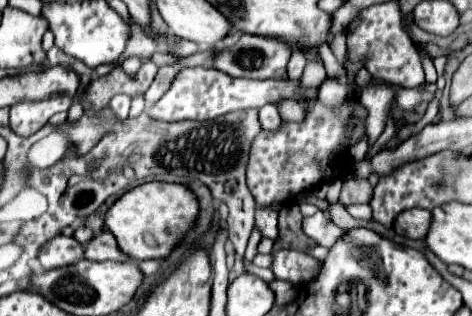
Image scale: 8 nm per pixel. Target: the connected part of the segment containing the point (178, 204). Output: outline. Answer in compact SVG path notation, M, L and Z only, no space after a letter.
M144 183L124 193L106 213L106 227L118 239L118 247L134 259L166 259L172 249L194 229L200 201L186 185Z

